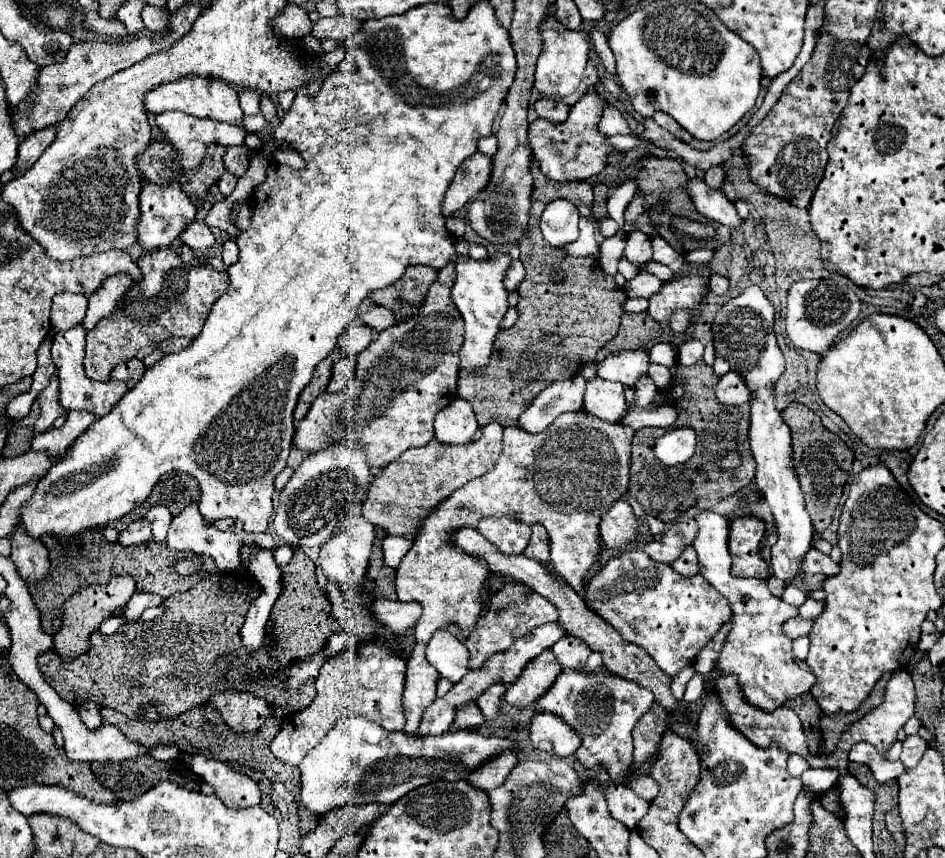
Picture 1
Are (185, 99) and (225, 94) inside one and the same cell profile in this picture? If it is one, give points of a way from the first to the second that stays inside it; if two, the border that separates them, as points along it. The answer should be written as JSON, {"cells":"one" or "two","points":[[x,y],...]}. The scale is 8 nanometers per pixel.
{"cells":"one","points":[[193,104]]}

